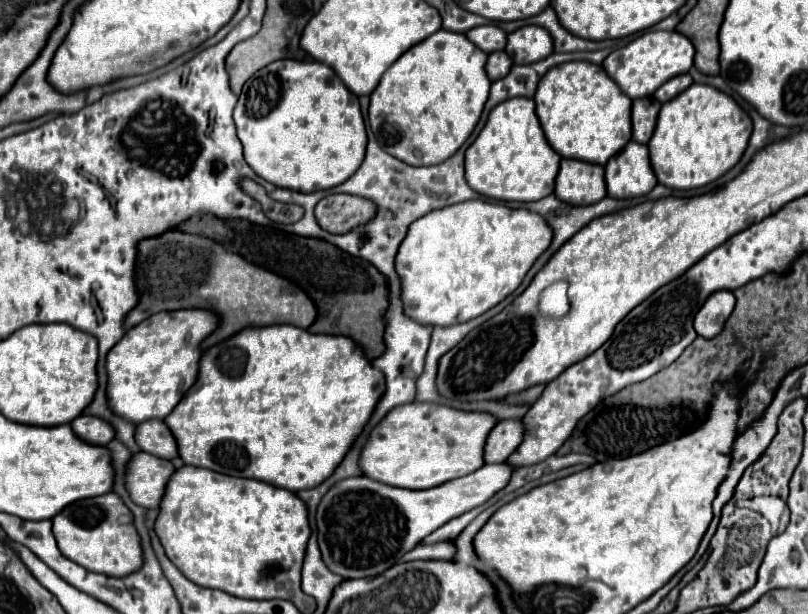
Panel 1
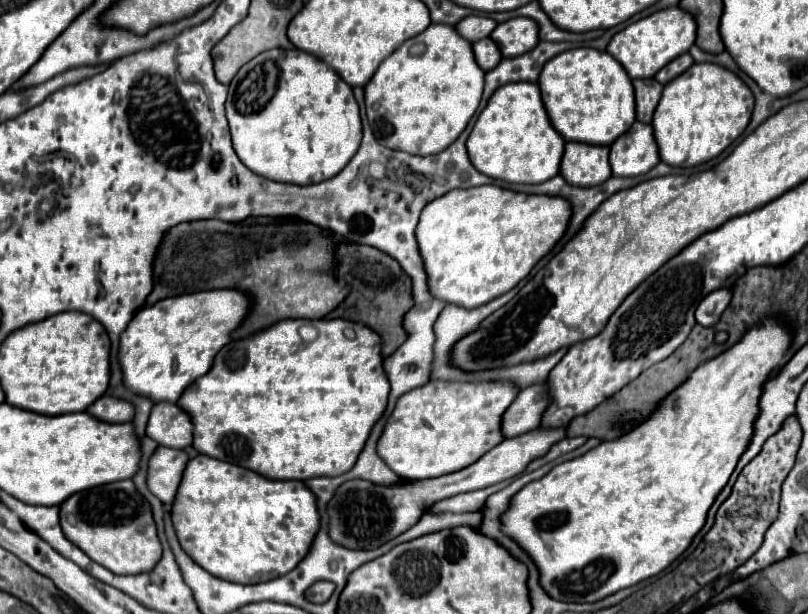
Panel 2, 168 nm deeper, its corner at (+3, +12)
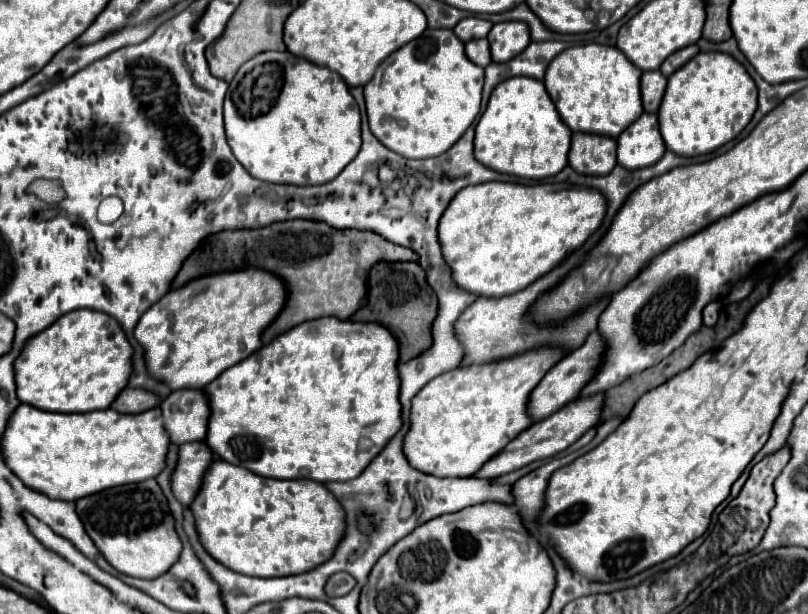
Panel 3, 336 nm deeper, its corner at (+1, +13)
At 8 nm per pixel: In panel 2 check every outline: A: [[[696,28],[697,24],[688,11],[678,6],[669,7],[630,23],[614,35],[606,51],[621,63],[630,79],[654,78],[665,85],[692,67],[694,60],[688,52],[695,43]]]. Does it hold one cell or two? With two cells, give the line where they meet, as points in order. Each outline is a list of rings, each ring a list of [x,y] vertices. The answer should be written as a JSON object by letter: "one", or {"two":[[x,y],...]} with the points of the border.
{"A":{"two":[[687,52],[679,54],[667,62],[654,75],[654,78]]}}

